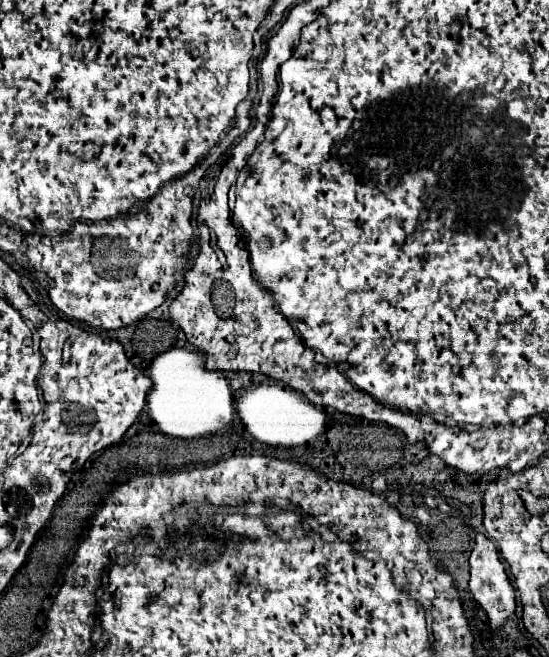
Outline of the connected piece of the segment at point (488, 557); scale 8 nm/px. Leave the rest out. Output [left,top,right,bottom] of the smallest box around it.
[469,534,515,630]

